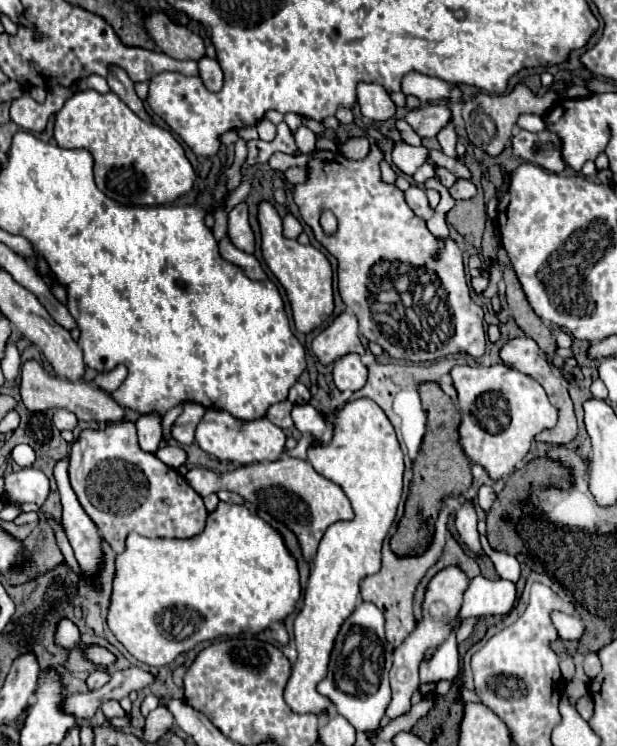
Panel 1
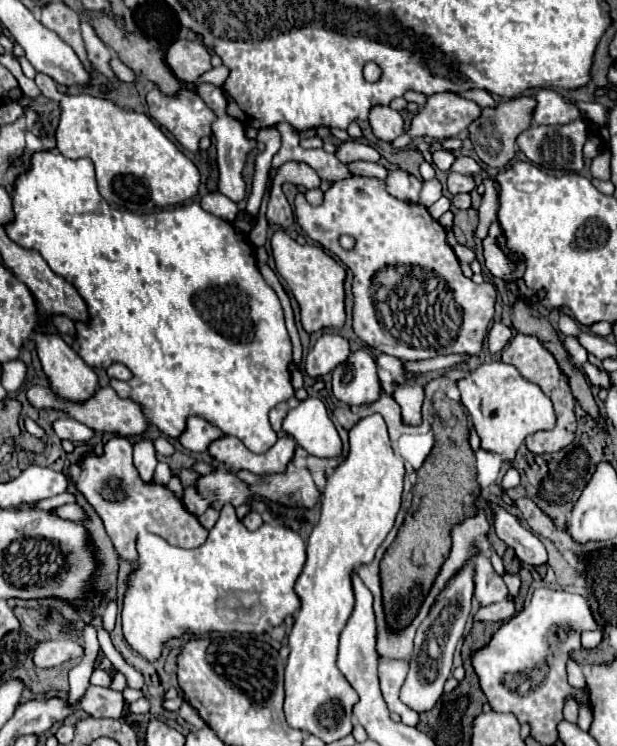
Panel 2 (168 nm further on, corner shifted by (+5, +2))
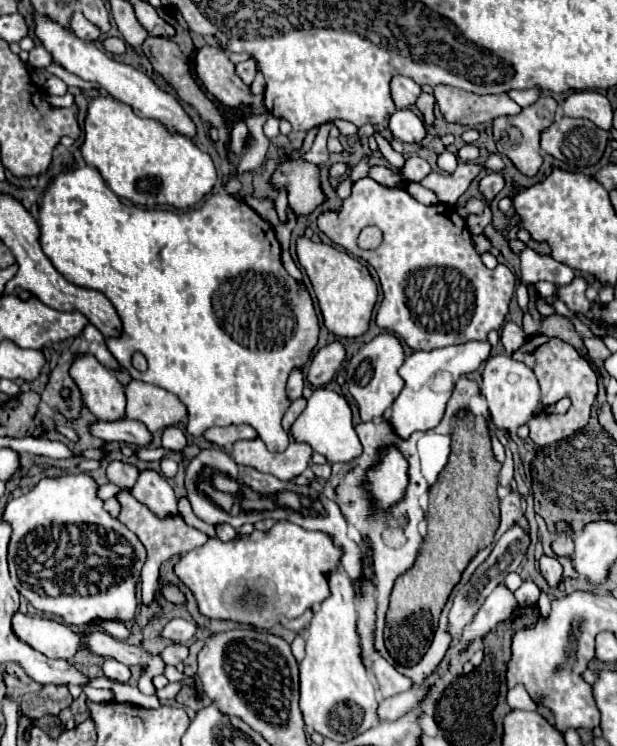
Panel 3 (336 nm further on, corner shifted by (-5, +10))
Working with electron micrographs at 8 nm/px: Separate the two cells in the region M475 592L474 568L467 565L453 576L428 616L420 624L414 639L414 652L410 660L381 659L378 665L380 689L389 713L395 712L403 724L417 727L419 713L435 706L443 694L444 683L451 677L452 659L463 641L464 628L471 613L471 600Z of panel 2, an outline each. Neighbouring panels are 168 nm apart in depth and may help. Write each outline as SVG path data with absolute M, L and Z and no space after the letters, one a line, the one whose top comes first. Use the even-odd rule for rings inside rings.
M467 565L453 576L444 590L441 590L436 603L416 632L414 652L409 660L409 672L399 694L403 703L416 712L431 710L443 694L444 683L451 677L453 655L463 641L466 622L471 618L471 600L474 592L474 568Z
M381 659L378 665L380 689L389 713L395 712L403 724L417 727L419 712L403 703L399 697L400 689L409 672L409 660Z

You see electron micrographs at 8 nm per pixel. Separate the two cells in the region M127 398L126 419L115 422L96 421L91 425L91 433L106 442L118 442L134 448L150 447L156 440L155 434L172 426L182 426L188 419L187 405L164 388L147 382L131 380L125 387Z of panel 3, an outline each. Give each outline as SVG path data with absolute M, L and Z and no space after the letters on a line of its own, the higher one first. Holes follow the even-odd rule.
M131 380L125 387L126 418L146 424L153 434L172 426L182 426L188 419L187 405L164 388Z
M130 418L115 422L96 421L91 425L91 433L102 441L129 444L134 448L150 447L156 440L146 424Z

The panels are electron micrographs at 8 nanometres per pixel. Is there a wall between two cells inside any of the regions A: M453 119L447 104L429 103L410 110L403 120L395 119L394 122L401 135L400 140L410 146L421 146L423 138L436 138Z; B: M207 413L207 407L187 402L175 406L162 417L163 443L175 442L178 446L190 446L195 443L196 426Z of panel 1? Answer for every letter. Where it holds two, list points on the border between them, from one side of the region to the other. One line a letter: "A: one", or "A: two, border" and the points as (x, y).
A: two, border (403, 119), (412, 129), (421, 139)
B: two, border (182, 405), (170, 429), (173, 441)

